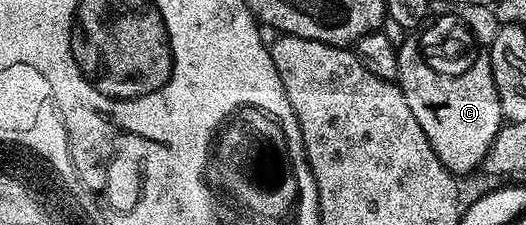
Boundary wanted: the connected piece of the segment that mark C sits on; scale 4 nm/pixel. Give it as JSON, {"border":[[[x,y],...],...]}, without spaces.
{"border":[[[402,42],[398,46],[397,60],[399,69],[395,82],[401,88],[403,97],[407,97],[407,105],[411,108],[411,113],[415,113],[415,121],[419,121],[419,129],[427,133],[427,141],[431,141],[431,149],[435,151],[441,164],[457,177],[462,177],[461,175],[475,170],[476,167],[480,168],[484,164],[489,146],[503,126],[499,93],[495,89],[495,77],[491,73],[488,54],[481,54],[477,67],[473,67],[473,71],[469,71],[469,75],[464,75],[462,79],[437,79],[433,71],[425,71],[425,67],[421,67],[421,59],[417,59],[417,54],[413,51],[413,43]]]}

